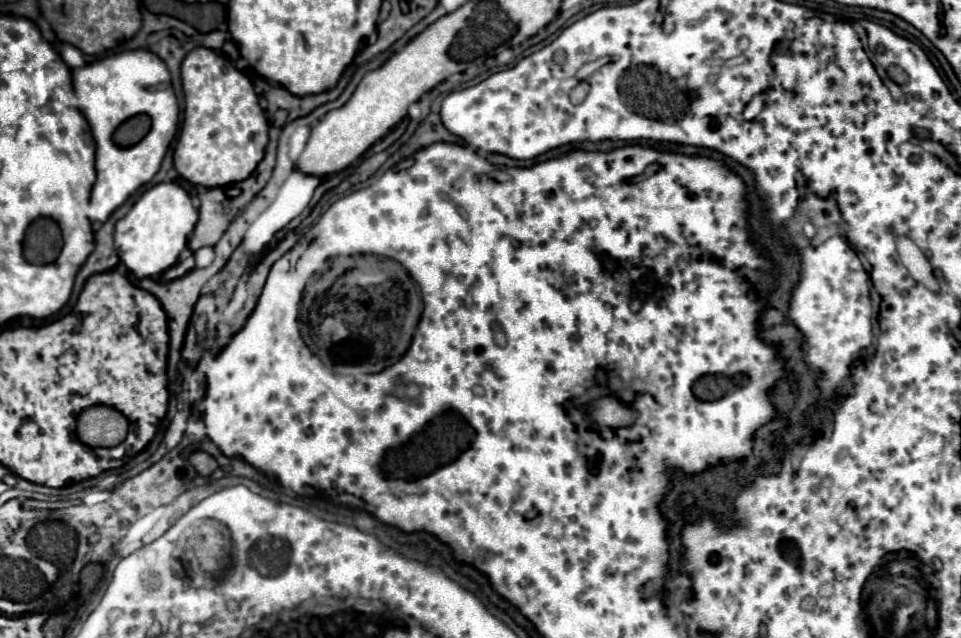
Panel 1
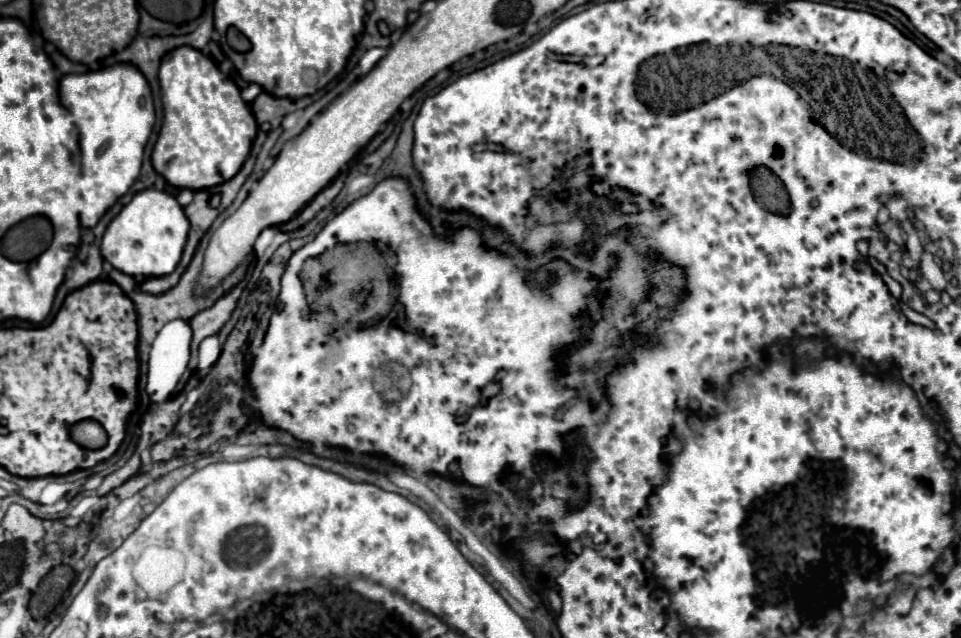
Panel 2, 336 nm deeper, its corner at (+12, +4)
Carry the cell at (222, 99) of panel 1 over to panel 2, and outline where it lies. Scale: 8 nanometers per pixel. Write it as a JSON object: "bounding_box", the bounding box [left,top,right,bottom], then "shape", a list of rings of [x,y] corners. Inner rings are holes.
{"bounding_box":[152,47,258,189],"shape":[[[178,47],[170,51],[160,65],[160,87],[164,103],[164,123],[158,135],[158,141],[152,151],[154,169],[178,189],[210,189],[232,179],[242,163],[246,161],[252,141],[258,133],[258,125],[250,107],[242,101],[238,87],[224,77],[215,61],[192,47]]]}

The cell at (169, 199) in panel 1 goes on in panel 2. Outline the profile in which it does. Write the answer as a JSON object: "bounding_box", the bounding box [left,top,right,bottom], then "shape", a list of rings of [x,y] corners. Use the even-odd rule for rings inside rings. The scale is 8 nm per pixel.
{"bounding_box":[102,189,190,277],"shape":[[[144,189],[112,219],[102,237],[102,257],[126,275],[164,277],[170,275],[180,263],[190,223],[178,201],[158,189]]]}

